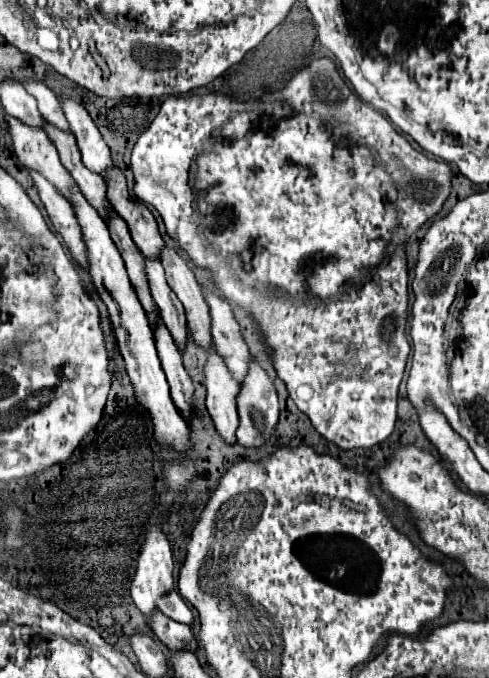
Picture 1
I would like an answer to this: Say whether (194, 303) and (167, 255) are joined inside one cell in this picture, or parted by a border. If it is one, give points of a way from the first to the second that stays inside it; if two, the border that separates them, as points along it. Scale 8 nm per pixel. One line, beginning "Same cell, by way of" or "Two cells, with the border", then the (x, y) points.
Same cell, by way of (180, 265)

